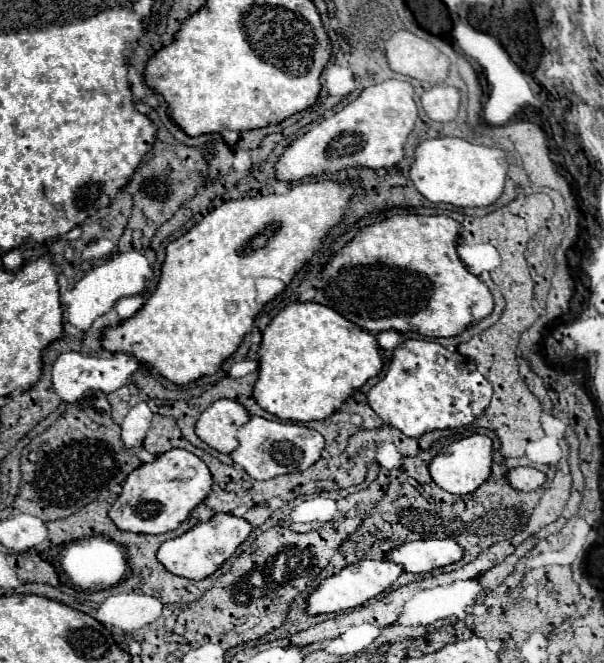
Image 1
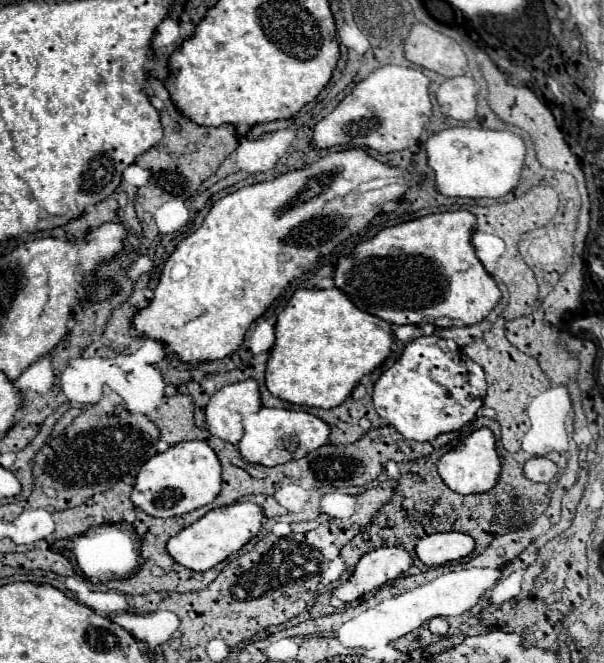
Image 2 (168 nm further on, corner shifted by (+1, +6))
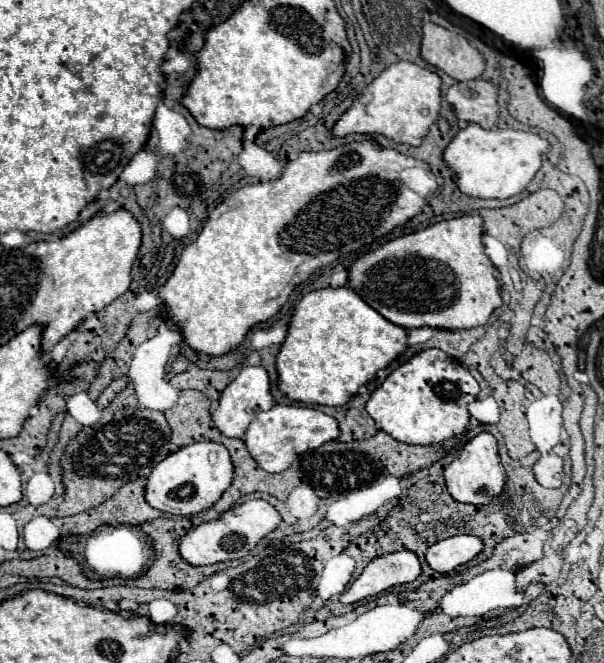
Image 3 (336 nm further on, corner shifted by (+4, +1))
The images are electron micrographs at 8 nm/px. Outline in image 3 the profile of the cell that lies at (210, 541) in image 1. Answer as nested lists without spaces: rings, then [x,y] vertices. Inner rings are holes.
[[[262,499],[244,501],[244,503],[228,509],[218,519],[212,519],[212,521],[206,521],[206,523],[192,527],[180,539],[178,549],[180,549],[182,559],[190,565],[196,565],[196,567],[212,565],[212,563],[220,563],[220,561],[230,561],[230,559],[242,559],[258,545],[258,541],[264,535],[274,531],[280,523],[282,523],[282,517],[278,515],[278,511],[270,503],[266,503]]]

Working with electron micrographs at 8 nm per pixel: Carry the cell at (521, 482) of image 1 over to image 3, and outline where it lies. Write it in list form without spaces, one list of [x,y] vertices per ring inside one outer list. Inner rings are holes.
[[[542,455],[532,471],[534,471],[534,477],[536,481],[542,485],[542,487],[550,487],[550,489],[556,489],[562,485],[562,477],[564,477],[564,461],[558,457],[558,455]]]

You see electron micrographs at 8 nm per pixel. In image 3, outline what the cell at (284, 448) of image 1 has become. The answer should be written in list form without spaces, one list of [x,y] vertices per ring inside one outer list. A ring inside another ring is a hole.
[[[274,405],[270,411],[258,413],[250,423],[244,443],[254,457],[254,461],[268,473],[280,473],[288,469],[300,453],[316,449],[338,437],[338,423],[334,417],[312,409],[312,407],[294,407],[294,405]]]

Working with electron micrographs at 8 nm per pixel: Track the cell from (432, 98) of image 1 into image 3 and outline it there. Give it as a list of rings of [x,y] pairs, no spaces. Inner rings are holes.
[[[472,79],[464,83],[454,83],[446,91],[446,101],[454,109],[456,117],[468,123],[478,123],[484,129],[496,125],[498,103],[496,87],[484,79]]]

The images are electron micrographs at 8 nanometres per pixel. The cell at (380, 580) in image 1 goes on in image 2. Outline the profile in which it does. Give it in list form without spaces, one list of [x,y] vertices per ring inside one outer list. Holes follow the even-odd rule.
[[[401,546],[373,550],[357,562],[351,580],[335,588],[333,596],[337,596],[343,602],[353,602],[359,596],[405,574],[411,568],[411,564],[413,564],[411,554]]]

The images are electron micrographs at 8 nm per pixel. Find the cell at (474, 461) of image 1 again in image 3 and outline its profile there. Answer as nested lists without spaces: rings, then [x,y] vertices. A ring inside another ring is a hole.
[[[478,433],[474,439],[470,439],[462,447],[462,451],[454,457],[454,461],[444,469],[444,479],[446,479],[448,493],[460,503],[486,505],[496,495],[500,495],[500,491],[504,487],[504,481],[506,481],[506,473],[504,473],[504,467],[500,465],[500,457],[498,457],[498,447],[496,447],[494,435]]]

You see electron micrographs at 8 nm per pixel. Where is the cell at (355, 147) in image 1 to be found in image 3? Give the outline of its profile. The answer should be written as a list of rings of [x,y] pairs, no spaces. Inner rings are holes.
[[[398,61],[384,69],[352,103],[352,107],[338,117],[332,127],[332,137],[340,139],[352,133],[358,135],[384,135],[396,143],[418,147],[436,121],[440,111],[440,83],[438,73],[418,67],[408,61]]]

